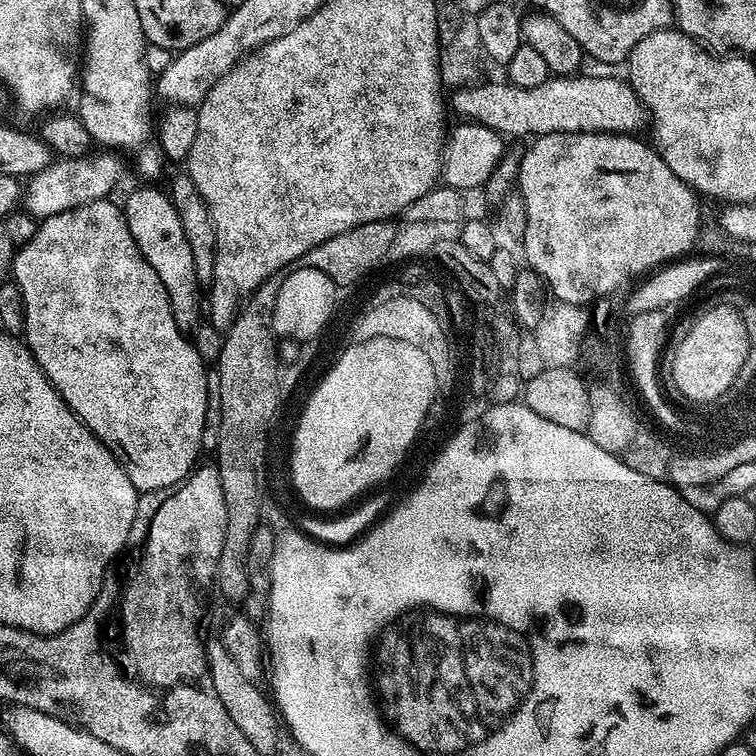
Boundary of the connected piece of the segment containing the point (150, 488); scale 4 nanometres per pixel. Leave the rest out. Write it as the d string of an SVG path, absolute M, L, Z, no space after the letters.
M111 199L95 200L77 208L66 210L62 214L43 217L37 223L36 232L24 244L15 249L10 269L11 279L18 286L24 303L24 331L22 339L32 351L38 366L46 374L46 378L54 386L54 390L70 406L70 410L84 423L118 458L124 466L130 482L137 493L156 492L159 488L171 490L180 481L187 478L189 472L197 467L196 459L202 456L200 443L202 430L208 421L208 400L210 393L206 390L206 374L209 369L206 362L198 354L185 329L178 326L174 314L170 310L170 298L166 294L166 286L162 286L162 278L154 274L154 266L142 258L134 238L130 234L130 226L126 226L123 207L119 203L111 204Z

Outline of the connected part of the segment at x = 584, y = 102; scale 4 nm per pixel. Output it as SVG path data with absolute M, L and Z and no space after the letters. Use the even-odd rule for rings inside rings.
M589 74L552 76L542 86L519 88L501 84L469 83L455 89L450 108L465 121L485 124L505 138L535 138L551 132L614 132L636 134L646 124L644 103L634 94L627 79L592 77Z

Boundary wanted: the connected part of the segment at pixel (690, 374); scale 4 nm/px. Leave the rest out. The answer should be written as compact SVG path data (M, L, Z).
M713 303L688 328L672 356L672 380L685 401L708 404L725 394L746 361L748 335L741 309Z

